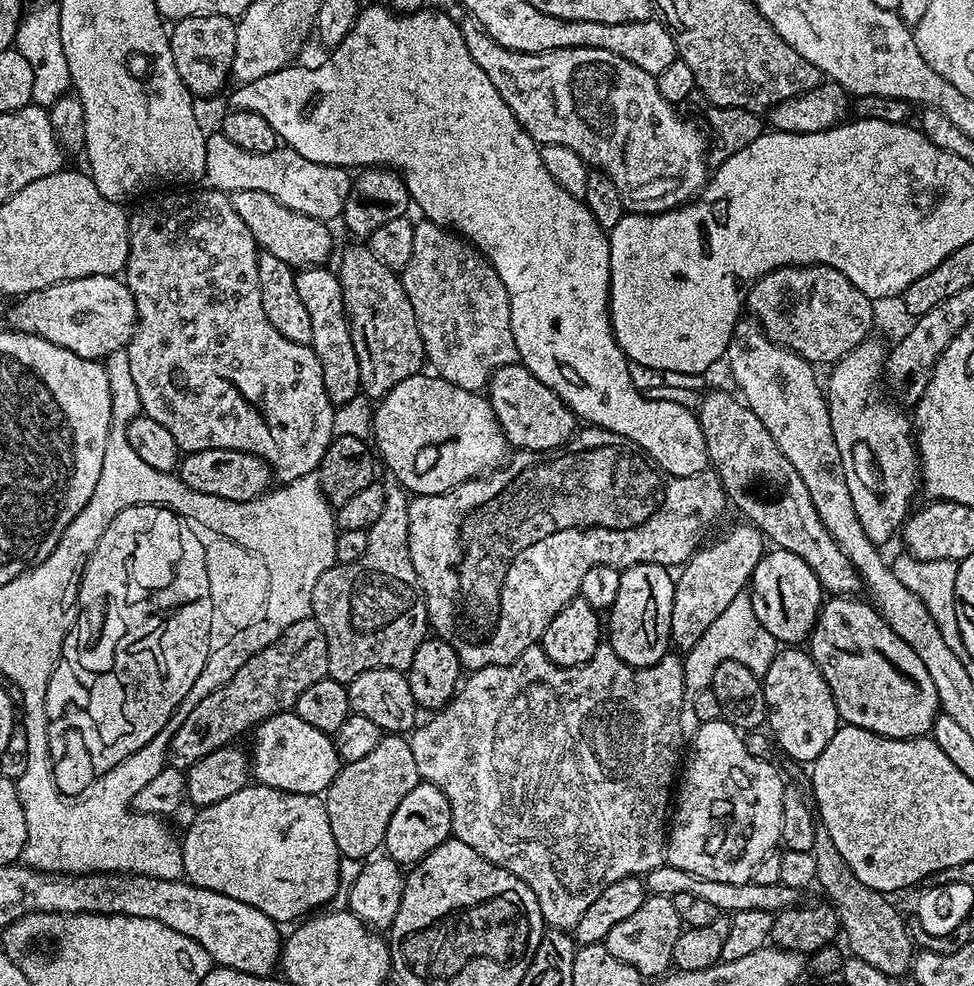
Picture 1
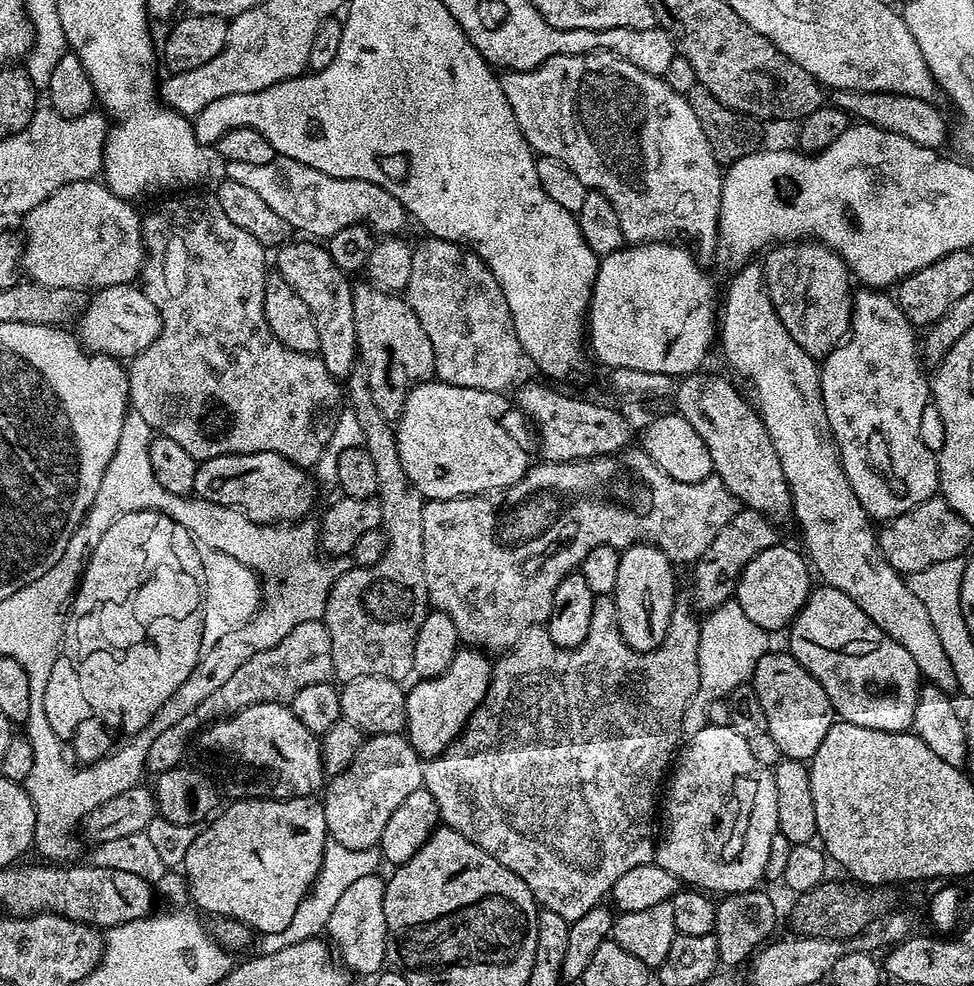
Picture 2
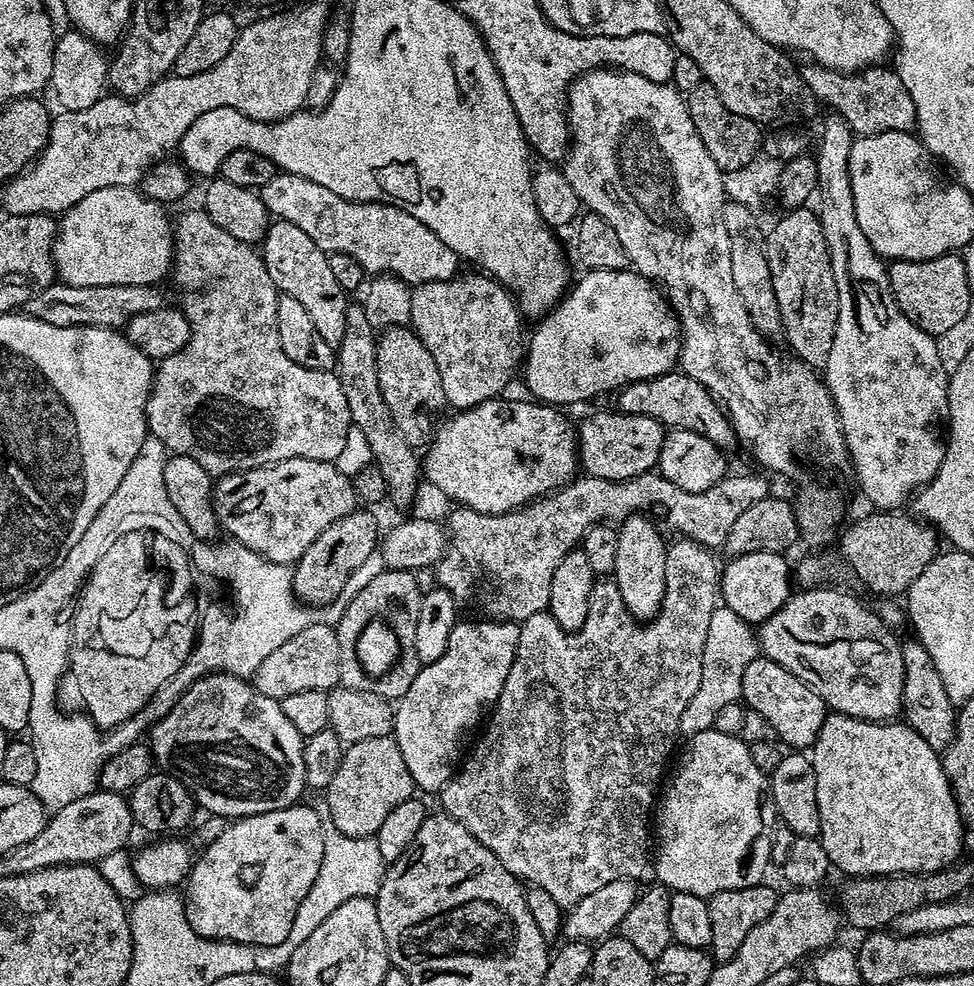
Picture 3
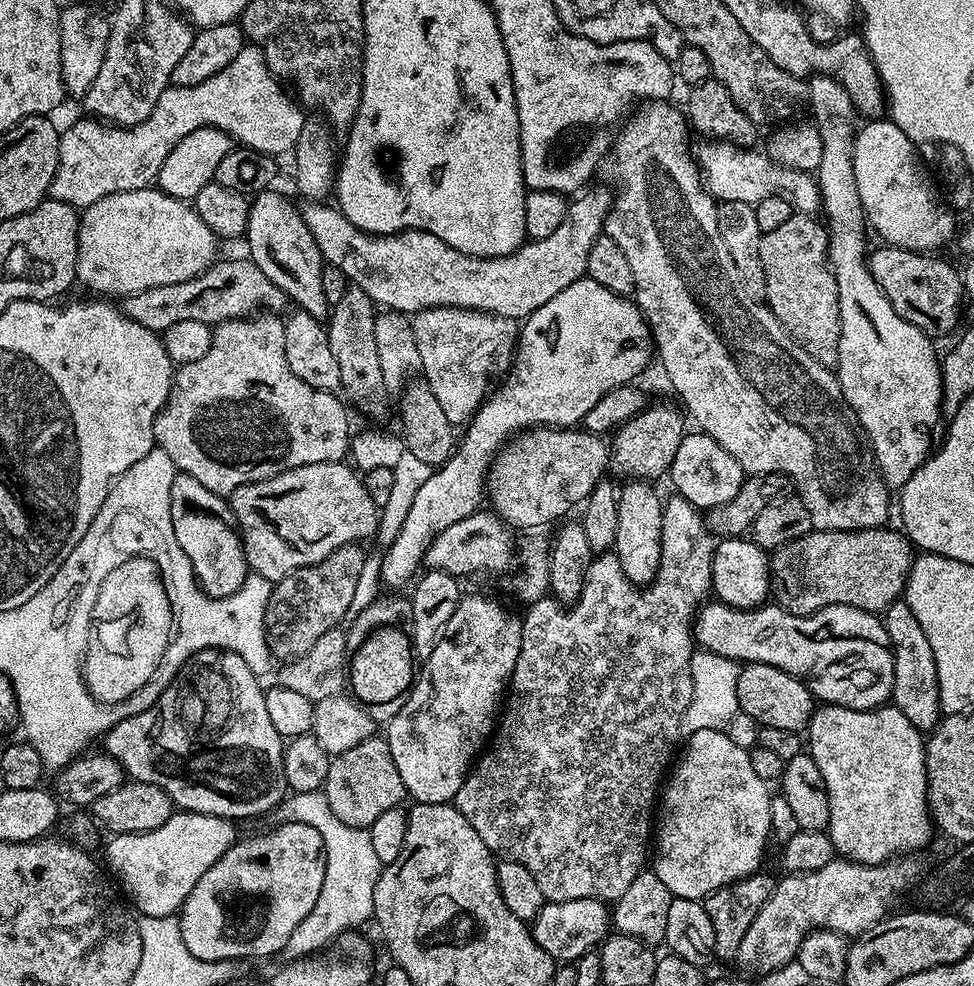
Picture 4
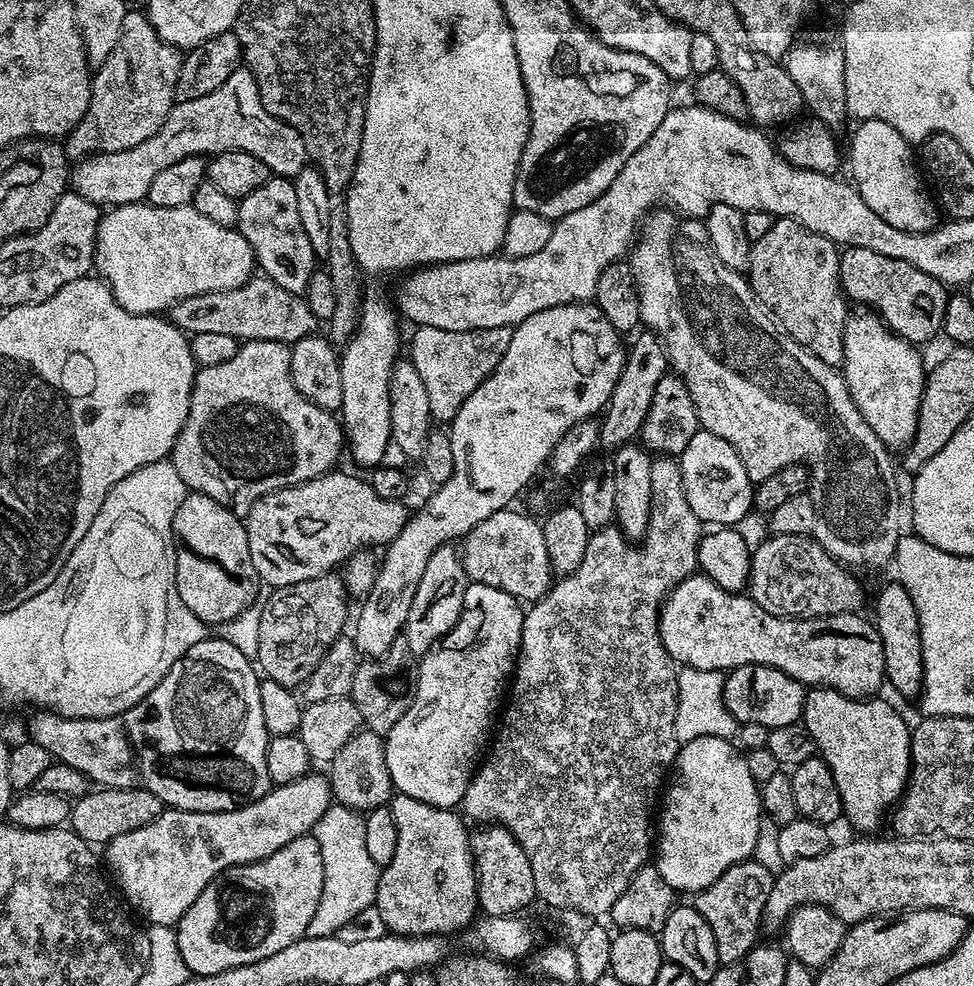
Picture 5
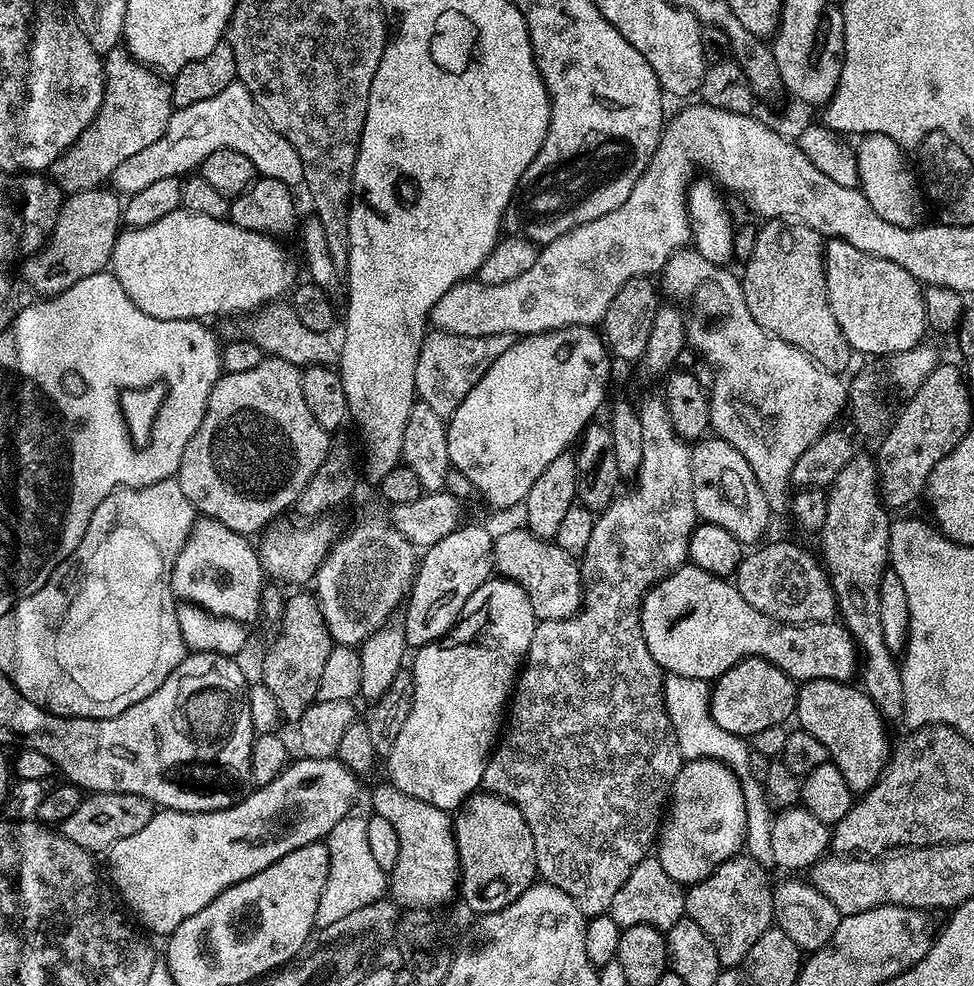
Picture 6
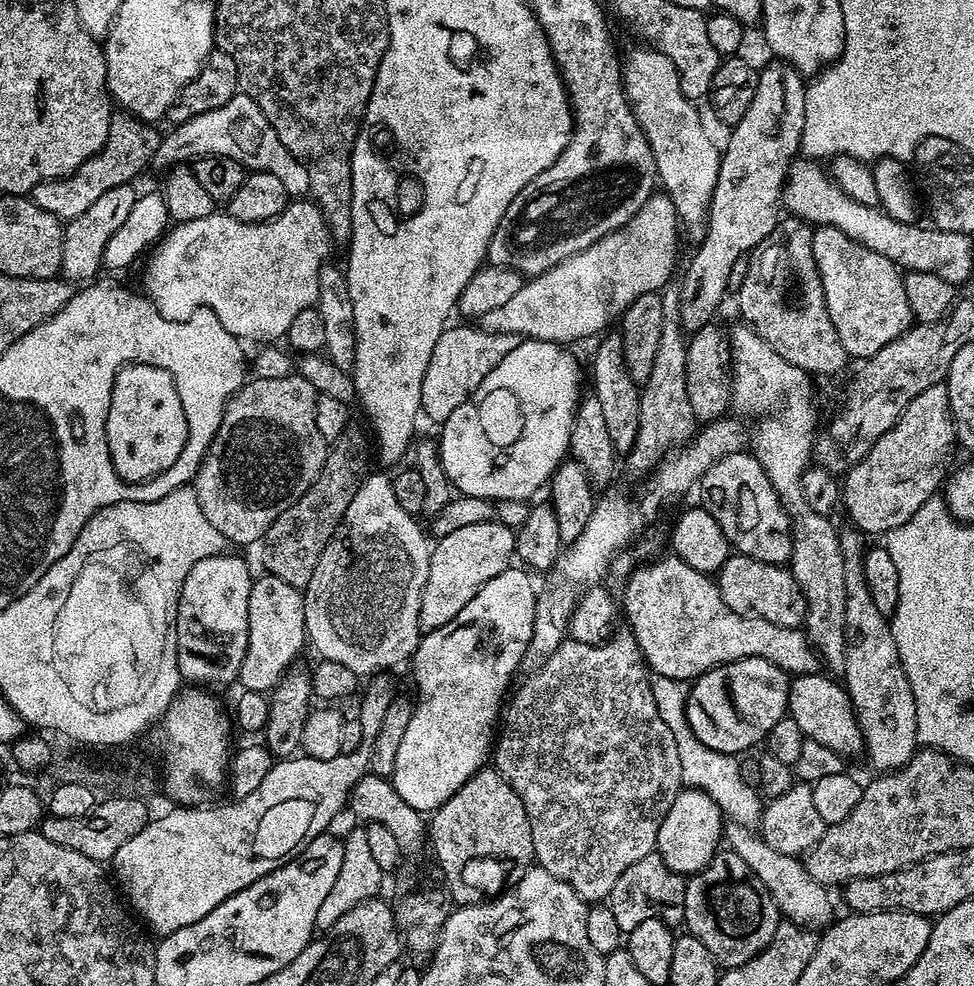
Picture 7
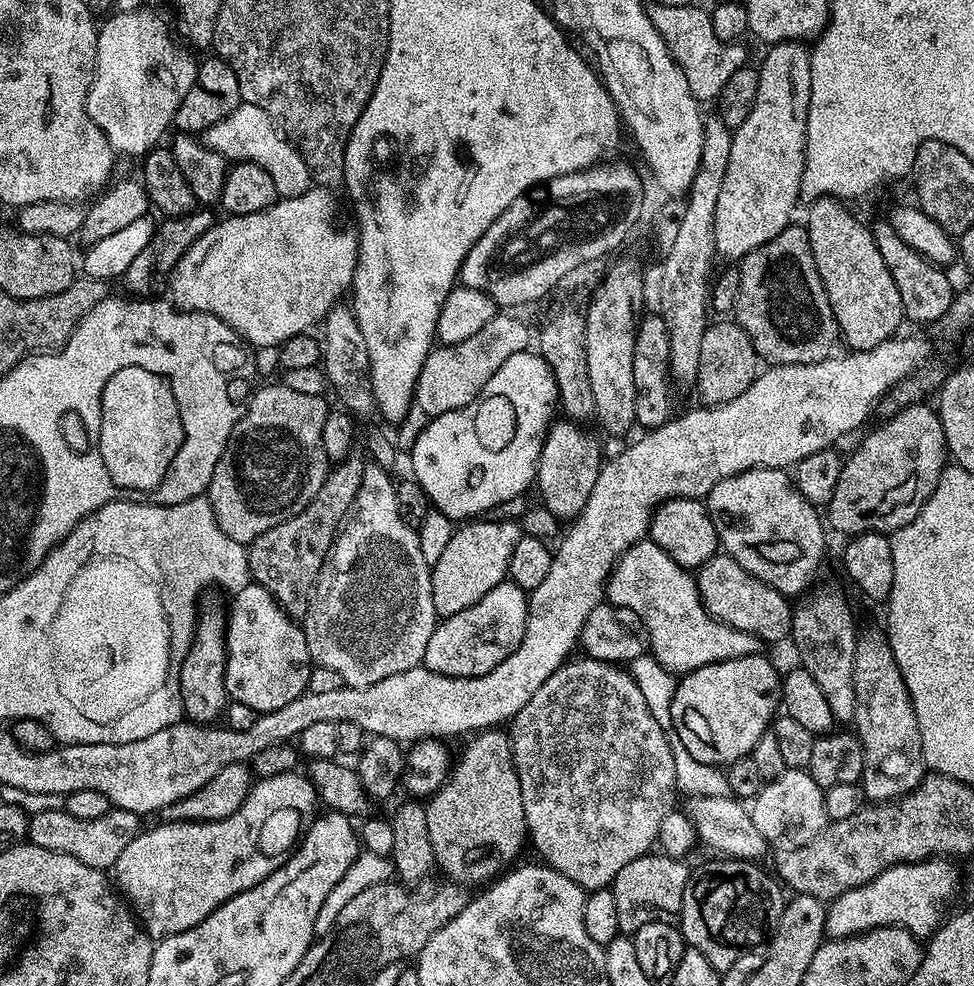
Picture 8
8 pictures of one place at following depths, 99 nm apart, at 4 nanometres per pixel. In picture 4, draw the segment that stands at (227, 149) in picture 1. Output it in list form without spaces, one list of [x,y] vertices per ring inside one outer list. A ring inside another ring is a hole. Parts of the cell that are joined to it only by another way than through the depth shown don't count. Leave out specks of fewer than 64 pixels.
[[[611,191],[596,192],[593,196],[583,196],[581,195],[579,198],[576,198],[581,198],[581,200],[573,199],[569,203],[566,210],[566,218],[562,218],[562,226],[558,226],[558,230],[554,230],[554,234],[546,234],[546,238],[542,238],[541,240],[528,240],[521,244],[517,252],[511,252],[505,256],[471,256],[470,254],[462,254],[462,250],[454,250],[454,246],[446,246],[446,242],[442,242],[442,238],[438,238],[429,232],[419,232],[413,228],[409,228],[406,232],[395,232],[392,236],[375,236],[369,232],[358,230],[358,226],[354,226],[354,222],[350,222],[350,218],[346,218],[340,213],[339,207],[333,206],[328,202],[305,203],[302,211],[306,226],[310,226],[310,234],[314,234],[314,242],[318,242],[318,250],[324,256],[325,264],[332,264],[338,270],[342,270],[342,274],[346,274],[349,285],[366,290],[366,294],[370,294],[370,298],[381,309],[415,314],[427,308],[469,308],[475,312],[490,312],[494,316],[505,316],[508,320],[520,322],[527,318],[534,310],[546,306],[546,302],[550,302],[550,298],[554,298],[554,294],[562,294],[562,290],[566,290],[566,286],[585,279],[588,270],[588,259],[590,258],[590,246],[594,246],[594,242],[602,234],[604,219],[608,217],[608,209],[612,207],[614,196]]]

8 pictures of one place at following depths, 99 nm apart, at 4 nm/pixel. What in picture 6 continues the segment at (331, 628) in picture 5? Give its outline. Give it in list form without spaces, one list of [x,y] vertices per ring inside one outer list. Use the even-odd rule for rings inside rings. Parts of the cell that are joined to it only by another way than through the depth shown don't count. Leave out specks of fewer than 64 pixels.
[[[308,590],[297,591],[300,592],[297,596],[289,595],[285,599],[284,613],[278,621],[280,633],[273,638],[260,664],[259,679],[268,687],[270,694],[274,694],[281,717],[292,722],[299,722],[309,706],[316,703],[318,682],[322,682],[322,670],[334,646],[315,595],[304,591]]]

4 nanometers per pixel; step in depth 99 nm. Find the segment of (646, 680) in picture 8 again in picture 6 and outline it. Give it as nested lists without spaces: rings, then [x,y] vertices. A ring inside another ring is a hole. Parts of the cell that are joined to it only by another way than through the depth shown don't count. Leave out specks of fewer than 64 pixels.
[[[671,674],[664,678],[664,705],[666,714],[672,723],[674,738],[678,738],[678,750],[685,761],[716,760],[730,768],[740,779],[740,789],[744,795],[744,809],[746,810],[746,834],[744,848],[747,855],[757,860],[763,866],[774,865],[774,853],[770,842],[770,826],[774,809],[768,804],[761,781],[754,778],[748,769],[748,754],[750,744],[745,737],[730,734],[730,730],[722,730],[718,722],[710,714],[708,697],[710,695],[709,681],[698,678],[682,678]]]

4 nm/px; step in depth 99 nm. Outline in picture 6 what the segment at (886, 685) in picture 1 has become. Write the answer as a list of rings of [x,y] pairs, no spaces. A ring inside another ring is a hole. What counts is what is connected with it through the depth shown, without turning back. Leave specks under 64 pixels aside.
[[[691,562],[649,588],[640,603],[640,621],[650,658],[665,673],[682,678],[712,682],[739,660],[749,658],[770,661],[796,682],[848,682],[858,672],[858,649],[839,623],[782,624],[762,610],[754,610],[735,583],[711,576]]]

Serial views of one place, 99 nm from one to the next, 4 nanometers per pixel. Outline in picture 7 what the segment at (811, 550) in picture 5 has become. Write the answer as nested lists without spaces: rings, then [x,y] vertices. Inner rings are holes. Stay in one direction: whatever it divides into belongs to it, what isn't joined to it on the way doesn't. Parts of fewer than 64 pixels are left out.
[[[729,555],[718,573],[718,587],[722,602],[743,616],[766,618],[779,628],[800,628],[804,623],[806,602],[798,582],[783,564],[758,562],[749,556]]]

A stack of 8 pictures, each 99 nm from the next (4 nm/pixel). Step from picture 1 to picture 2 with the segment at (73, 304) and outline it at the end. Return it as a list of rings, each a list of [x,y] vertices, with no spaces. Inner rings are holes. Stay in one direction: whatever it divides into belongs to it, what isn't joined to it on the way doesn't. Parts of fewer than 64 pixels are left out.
[[[135,283],[93,291],[78,317],[79,324],[78,339],[87,351],[117,358],[131,358],[146,350],[162,330],[162,318],[158,310],[154,310],[154,302],[150,302],[143,288]]]

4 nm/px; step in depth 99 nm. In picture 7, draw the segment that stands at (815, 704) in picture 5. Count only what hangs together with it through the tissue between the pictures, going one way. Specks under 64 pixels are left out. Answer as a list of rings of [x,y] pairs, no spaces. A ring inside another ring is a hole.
[[[800,674],[789,683],[788,686],[788,710],[787,715],[802,726],[805,737],[814,742],[822,742],[822,746],[830,746],[839,756],[851,758],[851,756],[861,755],[864,752],[864,735],[856,721],[856,711],[852,709],[852,699],[848,696],[848,690],[843,683],[831,680],[828,674]]]

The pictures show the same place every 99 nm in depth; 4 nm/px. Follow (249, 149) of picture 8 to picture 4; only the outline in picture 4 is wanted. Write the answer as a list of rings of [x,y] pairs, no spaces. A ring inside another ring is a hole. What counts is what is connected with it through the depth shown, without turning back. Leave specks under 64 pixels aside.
[[[245,46],[238,58],[234,58],[234,62],[226,66],[226,70],[218,70],[214,78],[206,78],[206,82],[198,82],[198,86],[169,86],[158,98],[150,118],[132,128],[113,126],[95,118],[76,120],[60,133],[60,161],[50,189],[51,199],[61,200],[77,210],[83,210],[98,202],[98,198],[149,187],[162,170],[162,162],[166,162],[170,150],[174,150],[174,146],[178,146],[178,142],[182,142],[186,134],[194,134],[194,130],[199,128],[222,130],[237,145],[253,148],[254,151],[273,158],[280,158],[283,152],[291,153],[298,142],[298,134],[302,134],[306,113],[289,93],[289,97],[284,93],[284,88],[285,85],[266,66],[259,48]]]

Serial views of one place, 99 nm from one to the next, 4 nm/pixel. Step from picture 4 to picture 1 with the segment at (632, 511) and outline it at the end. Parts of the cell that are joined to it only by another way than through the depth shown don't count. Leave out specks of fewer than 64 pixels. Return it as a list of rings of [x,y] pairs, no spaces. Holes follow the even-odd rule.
[[[631,564],[623,569],[618,582],[618,598],[614,598],[606,616],[606,643],[631,668],[654,666],[663,656],[669,655],[672,631],[670,630],[670,610],[674,606],[676,581],[673,573],[661,564]]]

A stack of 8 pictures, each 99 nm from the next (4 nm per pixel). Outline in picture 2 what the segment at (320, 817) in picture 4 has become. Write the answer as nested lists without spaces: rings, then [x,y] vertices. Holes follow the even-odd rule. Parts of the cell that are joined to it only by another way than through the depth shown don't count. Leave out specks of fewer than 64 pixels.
[[[328,839],[324,843],[322,866],[314,878],[312,887],[304,895],[302,902],[298,902],[298,910],[294,910],[294,918],[290,918],[290,923],[279,934],[261,935],[259,951],[263,954],[274,954],[274,950],[286,950],[286,946],[294,946],[303,940],[317,939],[327,929],[334,905],[342,899],[344,891],[354,882],[358,882],[358,878],[377,875],[379,868],[376,867],[379,864],[382,864],[379,847],[350,850],[347,846],[341,846],[339,842]]]

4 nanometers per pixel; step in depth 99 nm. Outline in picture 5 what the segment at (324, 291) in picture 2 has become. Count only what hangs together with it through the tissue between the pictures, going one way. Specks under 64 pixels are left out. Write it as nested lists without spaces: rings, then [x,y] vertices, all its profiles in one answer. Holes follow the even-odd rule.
[[[271,176],[266,183],[258,186],[254,194],[246,194],[236,206],[238,218],[236,228],[250,242],[256,256],[259,271],[268,276],[282,290],[303,294],[313,272],[318,268],[316,251],[302,230],[302,221],[298,215],[298,198],[294,195],[292,180],[283,176]]]

